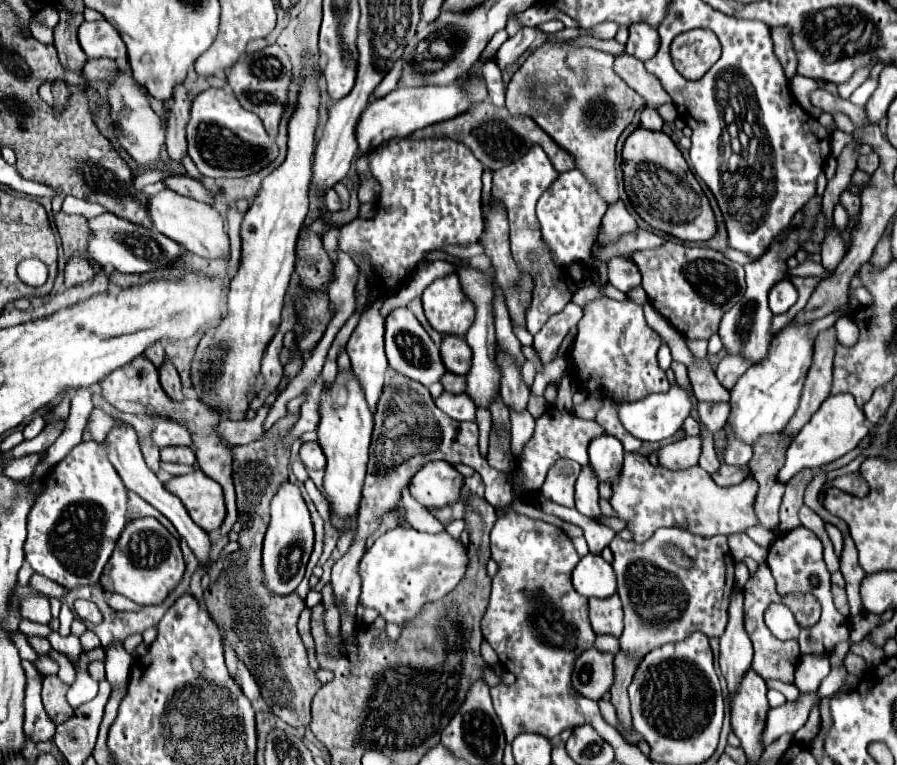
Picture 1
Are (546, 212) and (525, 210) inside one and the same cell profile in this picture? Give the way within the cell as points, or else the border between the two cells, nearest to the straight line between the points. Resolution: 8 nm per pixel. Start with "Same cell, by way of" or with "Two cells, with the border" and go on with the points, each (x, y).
Two cells, with the border (560, 173), (557, 180), (539, 198), (536, 205), (536, 215), (540, 222), (542, 241), (546, 244), (546, 247), (550, 248), (554, 263), (567, 272)

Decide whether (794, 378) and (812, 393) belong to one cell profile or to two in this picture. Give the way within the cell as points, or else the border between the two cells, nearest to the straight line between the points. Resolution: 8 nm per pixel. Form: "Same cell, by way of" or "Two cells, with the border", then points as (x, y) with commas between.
Two cells, with the border (782, 432), (782, 429), (785, 429), (786, 425), (791, 421), (794, 413), (797, 413), (802, 389), (812, 364), (814, 342)

